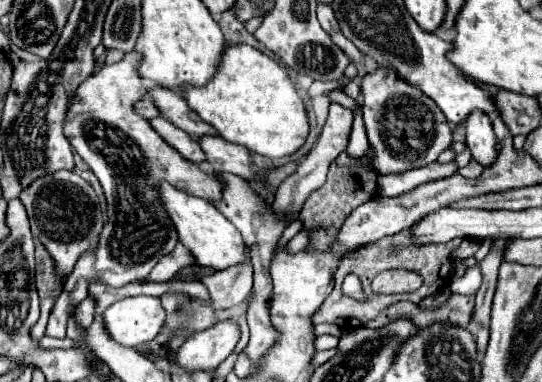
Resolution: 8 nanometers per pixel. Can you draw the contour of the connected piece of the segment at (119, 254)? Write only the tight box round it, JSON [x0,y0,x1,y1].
[45,52,221,338]

